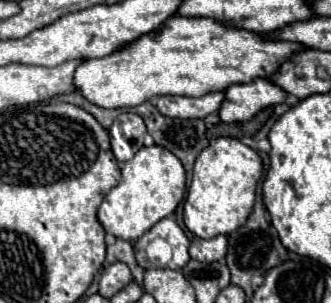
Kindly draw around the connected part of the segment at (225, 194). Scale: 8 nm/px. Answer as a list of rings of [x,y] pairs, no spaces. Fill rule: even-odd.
[[[220,137],[198,155],[194,163],[194,177],[184,201],[184,225],[200,239],[212,239],[214,235],[230,235],[242,223],[246,223],[256,187],[262,175],[262,159],[248,145],[232,137]]]

